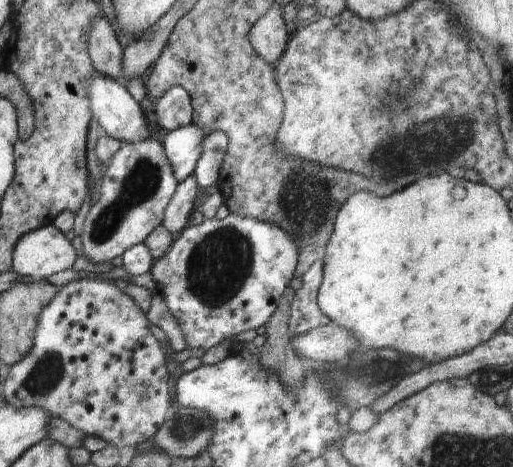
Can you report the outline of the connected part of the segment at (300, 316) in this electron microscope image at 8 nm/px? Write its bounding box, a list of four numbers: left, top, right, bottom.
[289,249,331,336]

